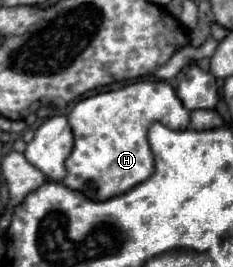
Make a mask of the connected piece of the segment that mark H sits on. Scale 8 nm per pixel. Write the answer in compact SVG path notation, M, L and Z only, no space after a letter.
M140 80L120 90L80 100L68 114L68 122L74 132L74 150L66 158L66 176L62 184L94 202L104 202L128 192L152 176L154 156L146 140L150 124L160 122L172 130L186 130L190 112L168 82Z

